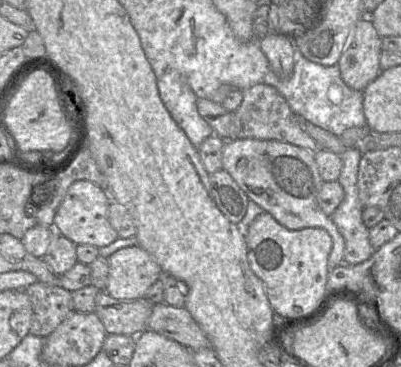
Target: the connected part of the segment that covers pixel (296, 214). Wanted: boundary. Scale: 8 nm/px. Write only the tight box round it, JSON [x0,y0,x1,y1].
[222,139,344,269]

